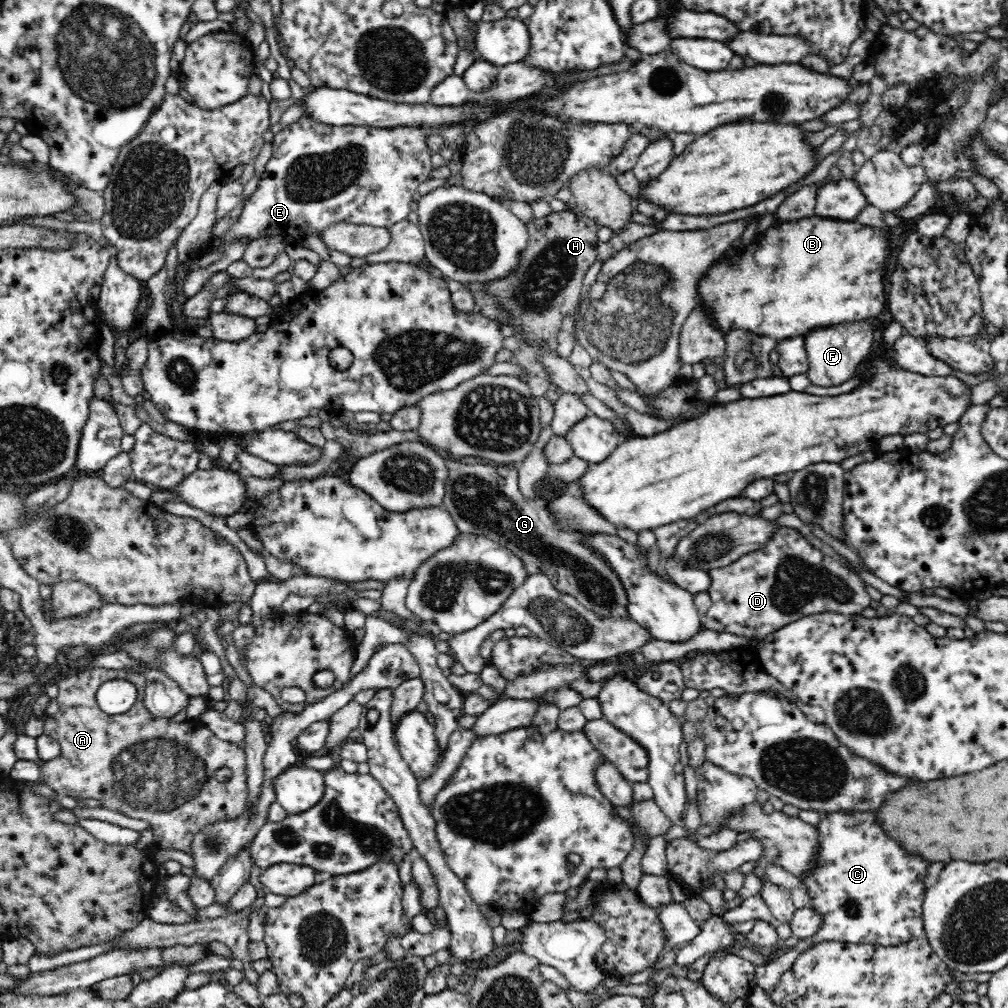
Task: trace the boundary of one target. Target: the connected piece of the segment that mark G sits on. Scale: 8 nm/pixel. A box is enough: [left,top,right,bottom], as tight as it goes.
[444,459,631,619]

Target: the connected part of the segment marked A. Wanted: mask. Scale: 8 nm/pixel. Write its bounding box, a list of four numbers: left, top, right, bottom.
[41,667,248,853]

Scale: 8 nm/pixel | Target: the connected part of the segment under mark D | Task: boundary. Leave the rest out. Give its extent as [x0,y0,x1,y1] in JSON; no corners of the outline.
[703,526,872,647]

